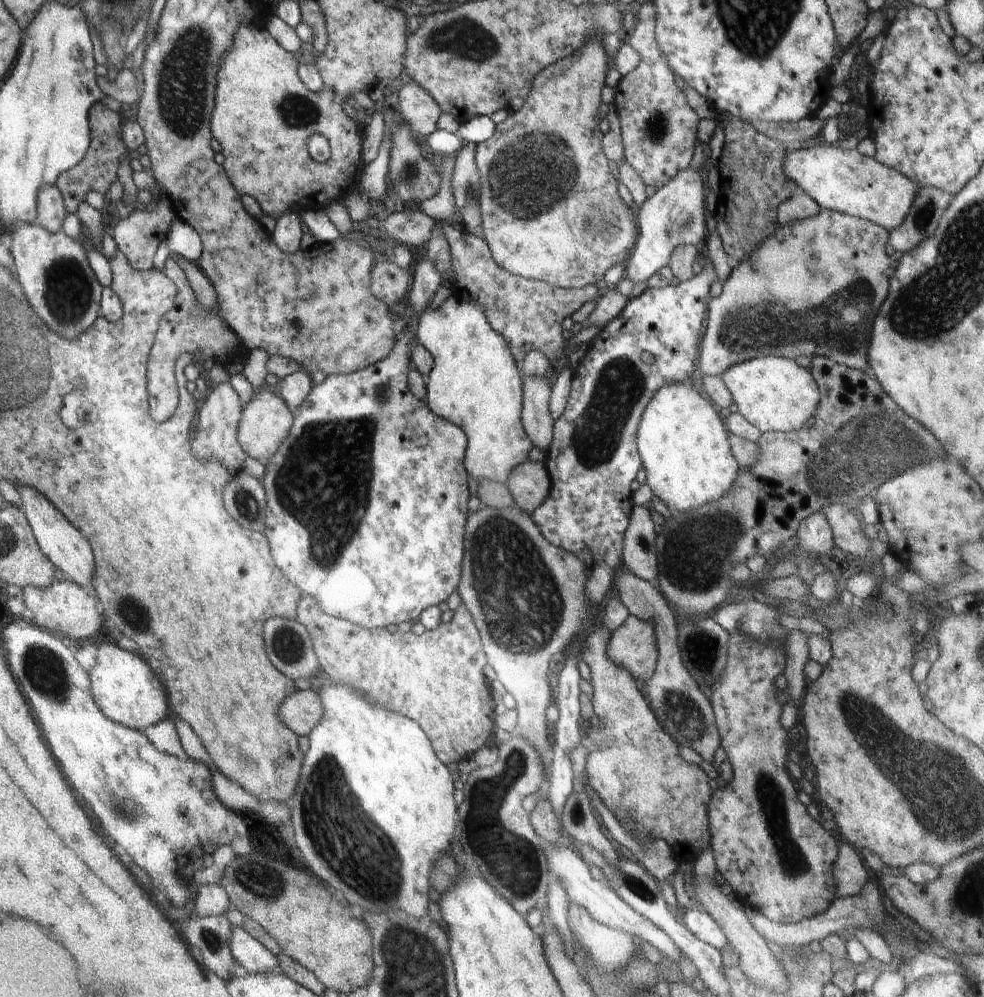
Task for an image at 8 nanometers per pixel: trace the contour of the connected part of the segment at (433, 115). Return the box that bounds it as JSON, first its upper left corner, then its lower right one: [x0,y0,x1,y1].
[396,83,441,139]

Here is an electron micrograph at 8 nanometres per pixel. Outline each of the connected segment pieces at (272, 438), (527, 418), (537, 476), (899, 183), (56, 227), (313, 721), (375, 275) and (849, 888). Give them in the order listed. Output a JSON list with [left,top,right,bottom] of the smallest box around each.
[[238,388,295,467],[521,376,555,454],[506,461,551,515],[783,145,917,231],[36,186,68,234],[280,690,323,736],[370,261,410,307],[833,844,869,896]]

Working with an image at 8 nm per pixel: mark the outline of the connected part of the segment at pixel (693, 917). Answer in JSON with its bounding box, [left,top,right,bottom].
[683,906,728,950]

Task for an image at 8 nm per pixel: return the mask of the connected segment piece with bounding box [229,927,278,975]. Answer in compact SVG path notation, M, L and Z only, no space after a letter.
M233 927L229 949L234 960L242 964L248 974L274 972L272 968L278 966L276 956L270 950L266 950L259 940L252 938L243 927Z

